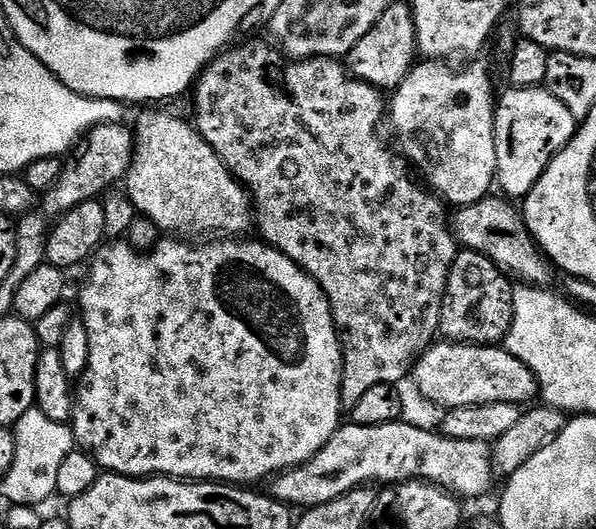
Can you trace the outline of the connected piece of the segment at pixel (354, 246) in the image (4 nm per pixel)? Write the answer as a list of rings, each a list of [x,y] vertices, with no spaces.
[[[238,47],[228,48],[226,52],[222,54],[221,59],[208,65],[207,68],[199,74],[193,86],[193,94],[195,93],[195,119],[193,119],[193,125],[195,129],[198,130],[200,136],[202,136],[204,140],[211,145],[213,151],[216,152],[216,155],[223,160],[225,167],[232,174],[232,176],[234,176],[236,180],[243,185],[243,188],[245,188],[250,194],[254,212],[257,214],[258,224],[263,224],[263,234],[261,234],[262,240],[266,242],[266,244],[273,246],[274,249],[280,249],[281,252],[283,252],[283,254],[285,254],[285,256],[289,259],[293,259],[293,263],[300,265],[300,267],[303,268],[303,270],[306,271],[318,285],[320,285],[320,287],[323,288],[323,294],[327,297],[327,301],[331,304],[331,314],[335,317],[335,328],[339,331],[341,344],[344,348],[343,389],[347,391],[352,389],[354,392],[353,394],[360,395],[369,391],[370,388],[377,387],[378,384],[398,386],[400,384],[399,380],[401,380],[403,376],[406,378],[408,374],[412,372],[412,369],[415,368],[415,362],[418,361],[422,354],[432,346],[433,342],[436,340],[437,334],[439,333],[439,320],[443,314],[443,300],[447,294],[447,280],[451,274],[451,268],[455,262],[455,256],[461,252],[461,246],[459,242],[456,241],[455,235],[452,232],[452,222],[449,220],[449,213],[447,217],[447,211],[449,211],[448,206],[444,204],[444,202],[440,200],[434,192],[428,191],[428,193],[426,193],[426,191],[423,190],[413,178],[411,178],[411,169],[407,166],[406,159],[398,157],[398,155],[395,154],[385,142],[383,142],[383,137],[379,134],[379,124],[381,124],[382,121],[384,123],[385,118],[389,113],[388,102],[385,99],[383,102],[384,94],[380,92],[379,89],[372,86],[369,82],[356,79],[349,72],[348,67],[346,69],[341,62],[334,61],[332,57],[333,56],[331,55],[313,57],[313,63],[308,63],[307,60],[303,60],[303,67],[295,69],[295,75],[293,75],[293,77],[291,77],[291,81],[289,81],[289,85],[291,85],[291,93],[287,93],[287,99],[281,99],[281,101],[279,101],[279,93],[273,93],[269,87],[265,87],[265,83],[263,83],[263,81],[255,81],[249,73],[243,73],[243,52],[241,52]]]

